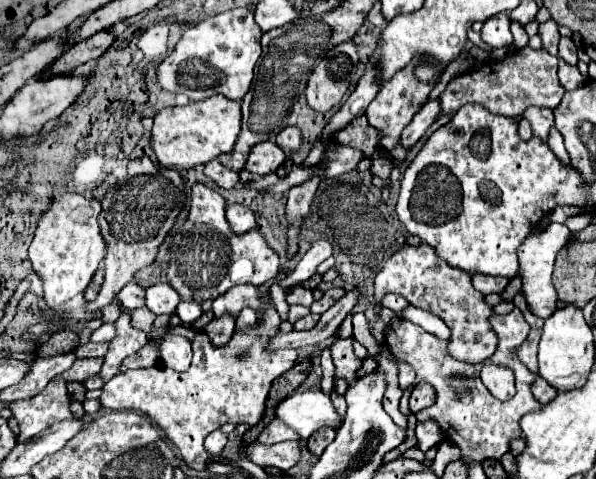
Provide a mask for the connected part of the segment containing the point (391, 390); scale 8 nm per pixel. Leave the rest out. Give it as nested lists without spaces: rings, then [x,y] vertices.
[[[388,362],[388,366],[384,368],[384,376],[386,376],[386,391],[384,398],[382,398],[384,410],[386,410],[397,426],[406,430],[408,428],[408,419],[399,410],[402,390],[398,386],[398,366],[394,362]]]

